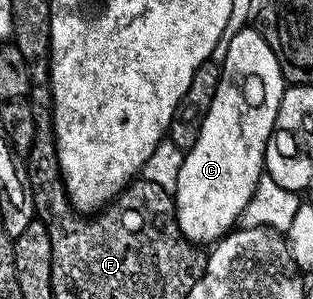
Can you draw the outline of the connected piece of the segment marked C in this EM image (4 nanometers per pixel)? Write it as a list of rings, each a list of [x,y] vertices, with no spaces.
[[[256,27],[242,28],[234,35],[234,39],[230,40],[226,59],[219,67],[218,91],[206,111],[204,122],[200,124],[198,143],[194,143],[194,147],[185,152],[182,171],[178,171],[178,187],[174,194],[176,222],[182,235],[201,247],[215,243],[225,233],[232,232],[246,209],[246,203],[250,203],[250,195],[254,195],[258,179],[265,176],[264,152],[286,88],[276,53]]]

